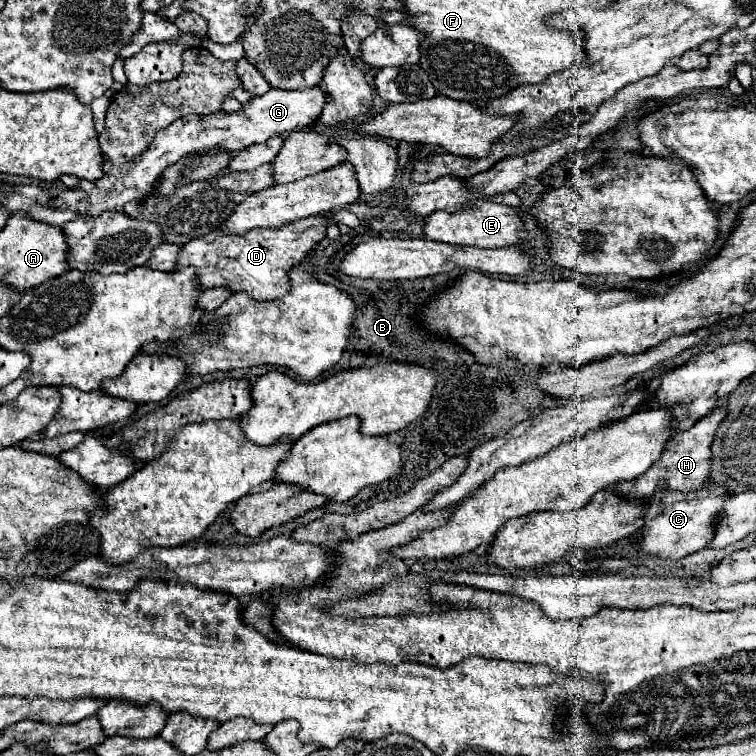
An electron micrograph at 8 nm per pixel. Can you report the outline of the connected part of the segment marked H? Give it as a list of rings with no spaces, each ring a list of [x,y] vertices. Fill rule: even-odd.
[[[718,407],[712,413],[704,415],[700,421],[696,421],[688,431],[676,433],[668,441],[662,457],[646,473],[642,473],[638,479],[632,479],[628,483],[618,483],[616,491],[626,499],[630,497],[630,499],[644,501],[644,499],[654,497],[654,493],[658,493],[658,491],[668,491],[670,489],[670,491],[688,493],[688,491],[700,489],[704,485],[706,477],[708,477],[708,471],[710,471],[710,461],[708,461],[710,459],[710,443],[712,443],[716,427],[724,419],[724,415],[726,415],[726,407]],[[654,485],[658,489],[654,489]]]

